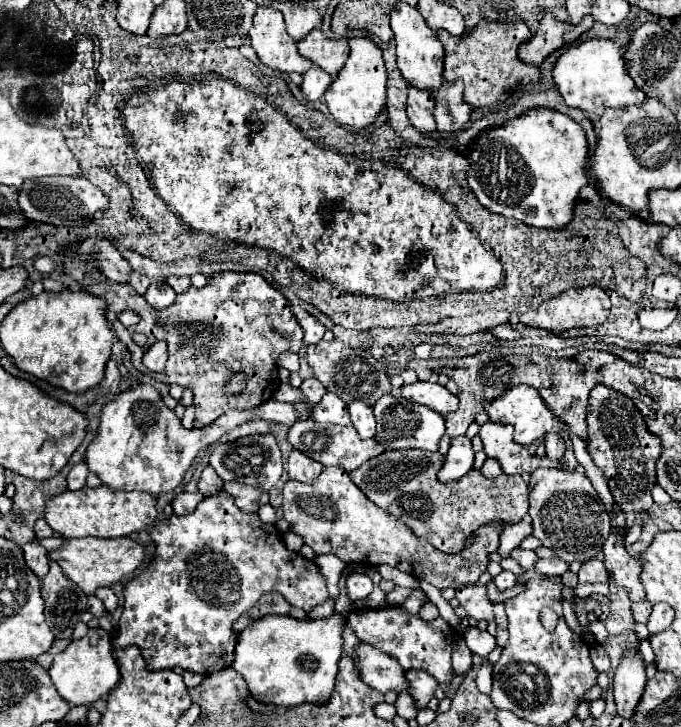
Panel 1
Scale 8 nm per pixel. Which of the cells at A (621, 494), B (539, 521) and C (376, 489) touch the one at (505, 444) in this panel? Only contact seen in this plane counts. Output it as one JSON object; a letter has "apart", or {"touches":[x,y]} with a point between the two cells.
{"A":"apart","B":{"touches":[543,468]},"C":{"touches":[514,474]}}

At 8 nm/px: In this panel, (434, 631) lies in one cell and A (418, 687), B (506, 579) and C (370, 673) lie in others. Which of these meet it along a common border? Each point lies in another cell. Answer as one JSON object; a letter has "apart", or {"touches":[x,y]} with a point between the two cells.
{"A":{"touches":[426,673]},"B":"apart","C":{"touches":[383,652]}}

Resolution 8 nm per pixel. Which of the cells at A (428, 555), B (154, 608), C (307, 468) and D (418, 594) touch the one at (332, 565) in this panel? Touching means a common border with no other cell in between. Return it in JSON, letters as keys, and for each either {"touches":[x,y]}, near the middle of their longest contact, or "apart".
{"A":{"touches":[333,554]},"B":{"touches":[323,576]},"C":"apart","D":"apart"}

